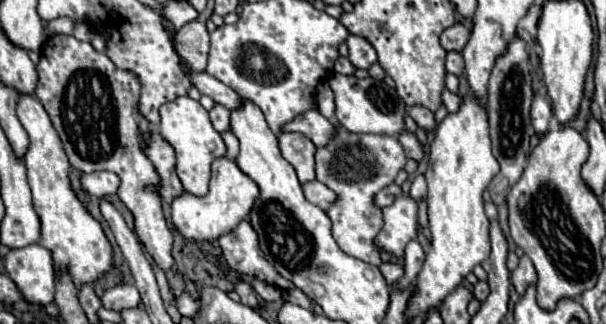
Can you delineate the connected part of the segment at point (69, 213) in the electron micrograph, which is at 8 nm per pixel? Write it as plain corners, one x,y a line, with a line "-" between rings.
19,95
17,117
29,133
29,149
25,153
27,179
33,193
33,209
41,219
41,245
53,253
55,271
69,271
75,279
75,287
83,283
93,285
95,279
109,271
113,265
111,245
101,225
85,211
69,185
69,161
63,151
63,143
51,125
45,107
31,95

